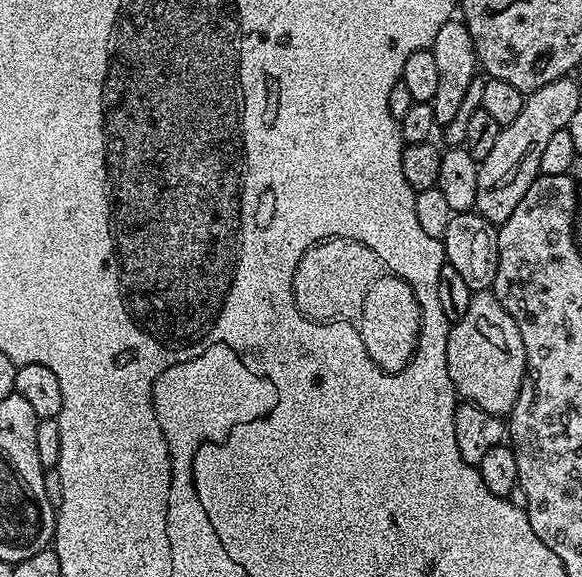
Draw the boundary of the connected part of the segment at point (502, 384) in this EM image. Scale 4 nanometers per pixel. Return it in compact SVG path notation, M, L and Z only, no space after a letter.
M472 292L469 299L469 311L465 311L465 315L461 315L461 319L452 324L449 347L447 348L447 362L449 363L449 379L453 379L456 394L466 404L481 407L481 411L500 415L510 414L523 386L523 377L527 374L525 343L521 343L517 323L513 323L513 319L505 311L505 307L501 307L494 292Z

